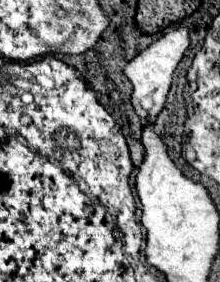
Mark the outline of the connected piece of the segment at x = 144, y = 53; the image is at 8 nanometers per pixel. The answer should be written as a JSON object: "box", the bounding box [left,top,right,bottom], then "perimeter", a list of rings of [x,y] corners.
{"box":[125,28,189,124],"perimeter":[[[175,28],[163,36],[159,36],[153,44],[149,44],[145,50],[141,50],[127,66],[125,66],[125,76],[131,80],[133,84],[133,108],[141,118],[141,124],[153,122],[157,118],[157,114],[165,108],[167,102],[167,94],[171,88],[171,80],[173,80],[173,72],[177,68],[177,64],[181,62],[185,50],[189,48],[189,28]]]}

